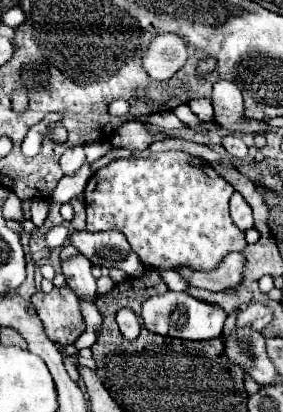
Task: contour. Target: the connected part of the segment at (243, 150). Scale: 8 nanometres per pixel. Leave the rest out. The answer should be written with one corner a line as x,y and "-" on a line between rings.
229,134
229,136
223,138
221,144
223,144
223,148
225,148
231,156
235,156
235,158
245,158
245,156
247,156
247,146
245,146
245,142
241,140
241,136

